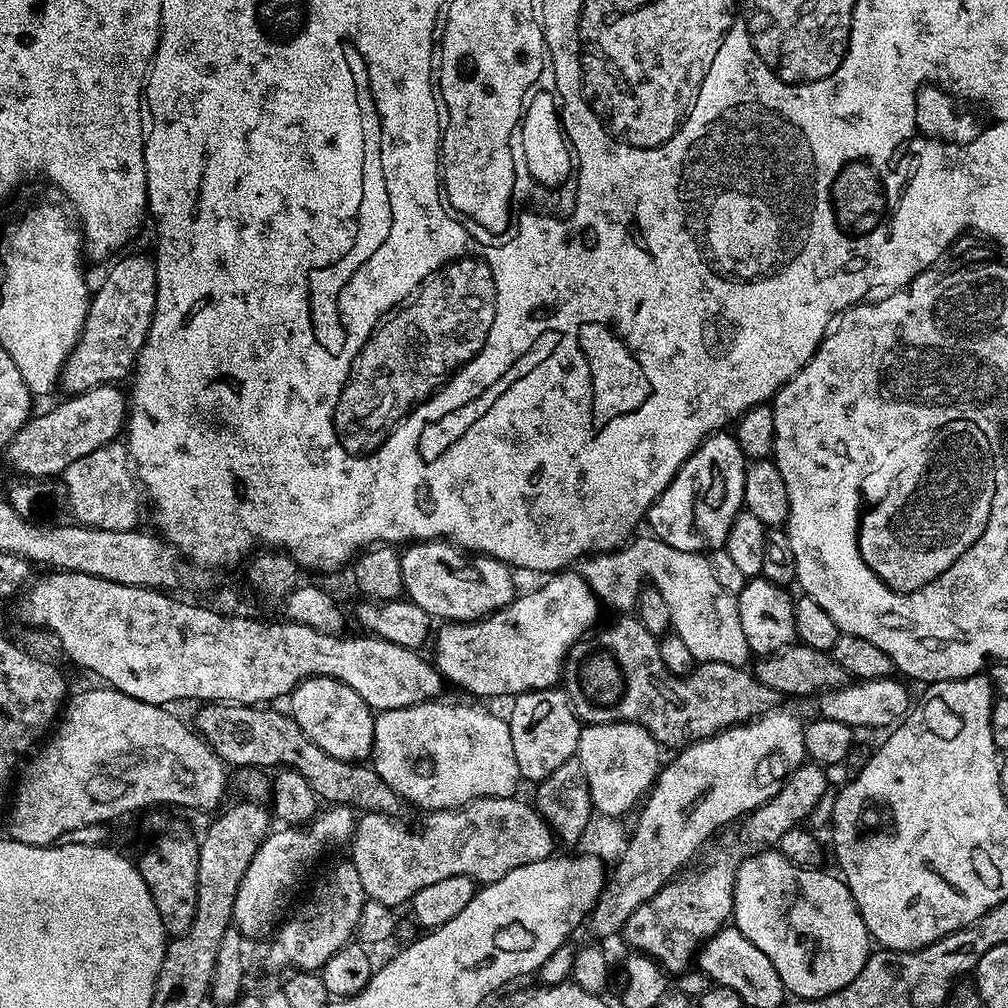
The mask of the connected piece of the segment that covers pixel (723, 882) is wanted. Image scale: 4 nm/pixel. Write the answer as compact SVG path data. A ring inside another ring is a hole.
M815 762L801 764L785 780L775 798L767 800L761 808L748 813L728 830L733 832L725 831L719 837L720 848L709 854L708 861L701 868L677 875L662 890L658 890L654 898L642 902L642 906L630 914L622 929L622 937L632 950L655 960L665 973L683 974L689 971L704 941L733 919L732 895L736 889L736 869L740 863L747 856L756 855L765 846L779 845L786 830L803 825L811 817L817 802L830 792L828 776L824 772L827 771Z

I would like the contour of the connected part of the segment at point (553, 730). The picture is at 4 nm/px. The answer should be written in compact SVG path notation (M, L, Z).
M559 687L521 692L511 704L512 709L506 712L506 719L520 775L525 781L545 780L554 774L554 770L558 770L558 766L576 756L582 721L574 714L568 695Z

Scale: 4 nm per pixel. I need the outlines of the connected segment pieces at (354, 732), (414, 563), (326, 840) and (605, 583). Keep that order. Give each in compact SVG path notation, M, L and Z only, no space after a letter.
M312 676L309 680L301 680L290 693L293 720L314 742L314 746L322 746L326 754L339 760L364 762L372 755L372 738L374 736L374 712L368 707L350 686L338 682L334 678Z
M444 538L409 543L399 558L407 599L440 622L481 620L505 608L518 595L509 565L492 556L462 554L457 545Z
M333 804L325 809L325 812L324 809L317 811L303 826L280 826L277 827L277 832L276 829L269 831L267 838L261 842L250 866L246 866L246 872L238 886L238 894L234 898L232 923L241 937L249 941L260 940L263 936L271 937L281 919L280 911L289 907L288 899L292 896L292 888L303 882L312 863L327 848L347 845L351 841L356 831L357 813L347 804Z
M645 534L641 540L633 539L631 542L610 552L602 552L585 556L579 561L578 571L580 577L591 586L596 599L608 604L612 608L624 608L620 610L632 610L640 598L640 590L646 582L651 587L658 589L662 598L666 598L666 606L670 606L672 615L672 628L686 642L690 654L698 662L709 664L710 662L722 662L723 664L747 665L750 659L746 634L742 634L742 618L738 618L738 606L736 596L731 592L722 590L722 585L714 579L712 561L707 555L686 550L674 550L674 546L666 546L666 542Z

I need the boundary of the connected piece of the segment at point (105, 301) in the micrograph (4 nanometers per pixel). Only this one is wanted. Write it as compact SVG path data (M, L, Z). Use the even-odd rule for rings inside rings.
M151 255L148 256L124 256L112 269L108 272L108 277L100 284L100 289L93 291L91 293L90 299L88 301L88 313L86 314L86 322L84 323L84 328L80 331L80 340L77 342L76 347L72 349L71 354L66 358L64 363L64 369L60 371L60 383L59 387L61 389L65 388L65 393L75 394L77 392L85 392L90 390L94 386L99 384L111 384L113 382L120 382L120 379L124 375L127 377L129 373L133 371L134 365L136 363L136 358L139 356L142 346L144 345L144 340L148 336L148 331L152 325L152 315L156 309L156 261Z

